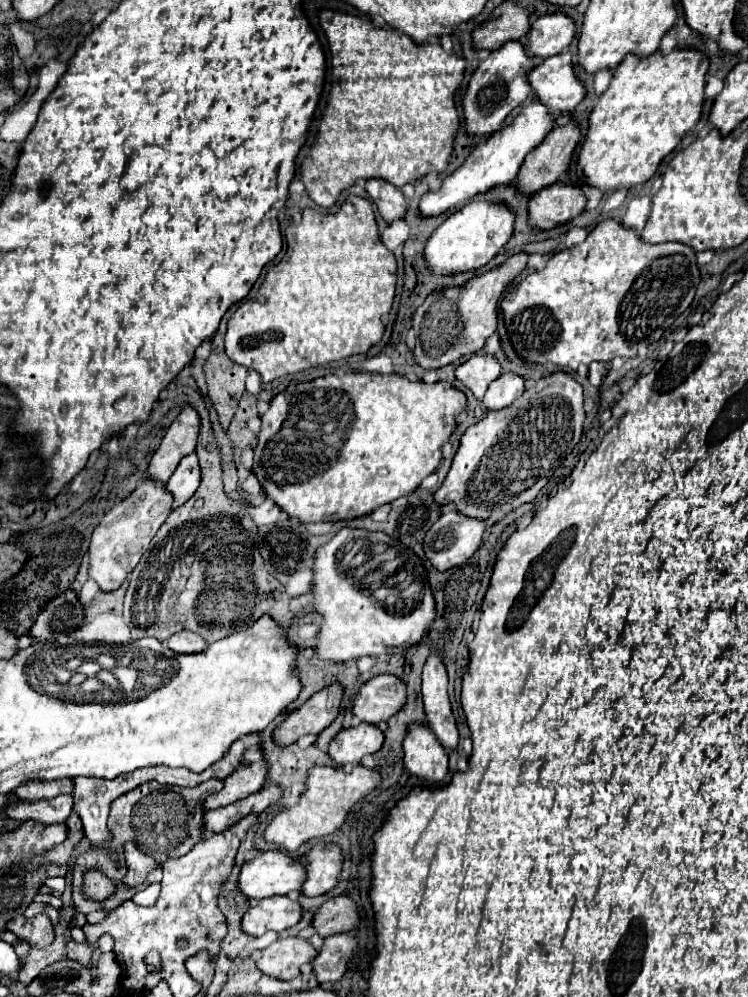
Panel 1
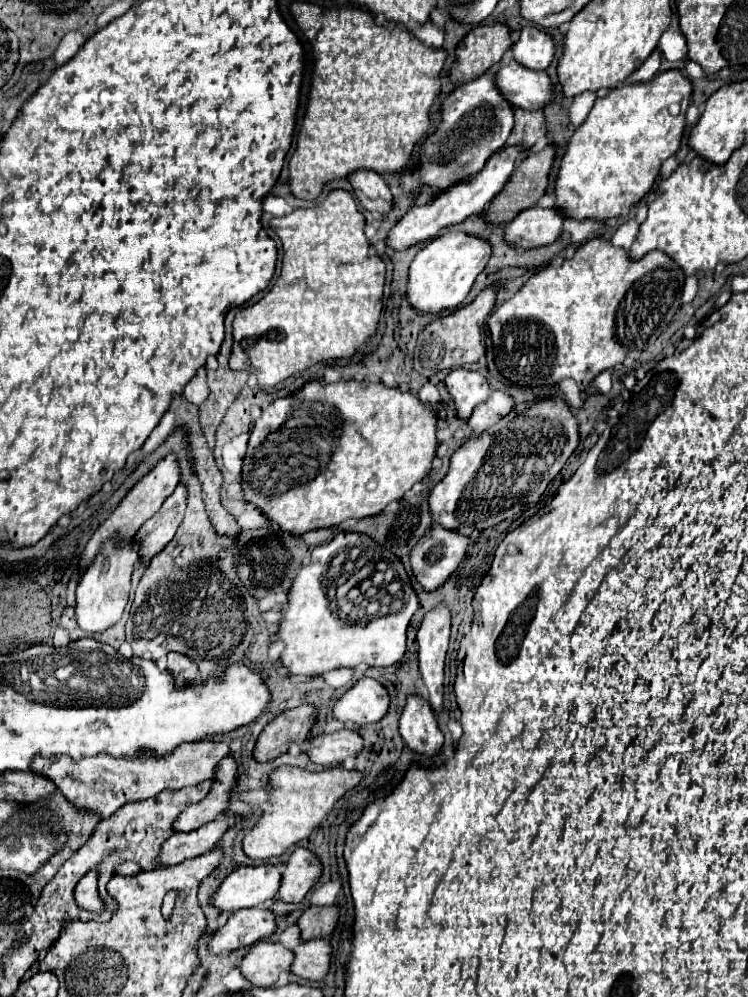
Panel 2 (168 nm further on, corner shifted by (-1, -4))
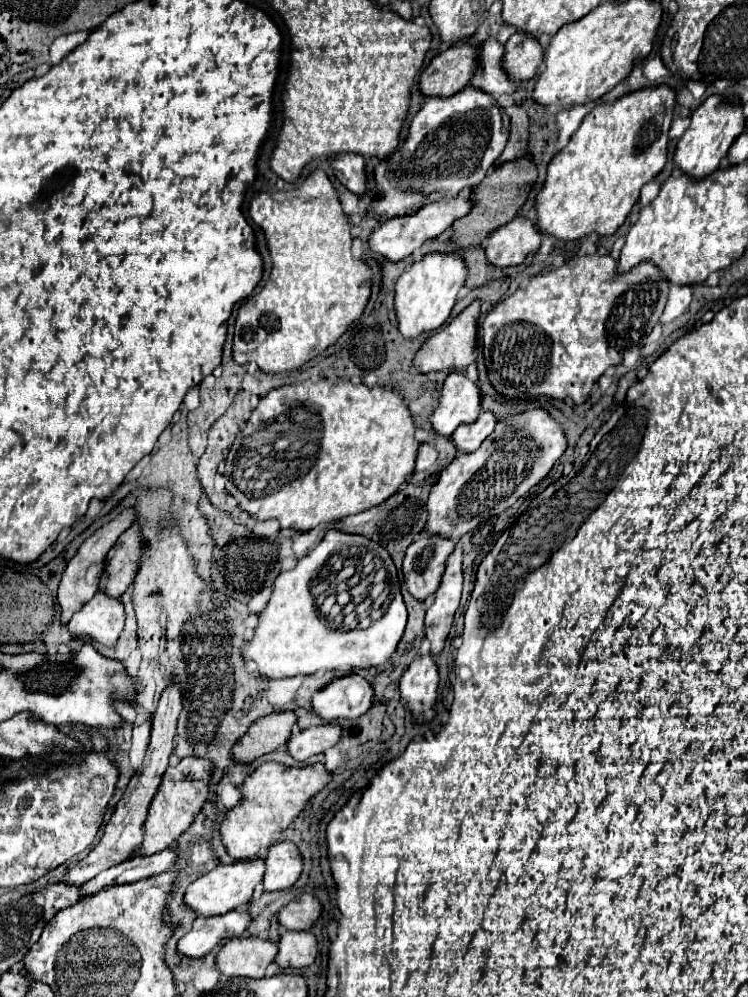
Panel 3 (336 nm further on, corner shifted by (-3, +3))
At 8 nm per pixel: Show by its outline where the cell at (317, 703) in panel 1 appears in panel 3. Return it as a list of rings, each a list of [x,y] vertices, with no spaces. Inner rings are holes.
[[[277,711],[255,721],[247,733],[237,741],[233,757],[239,763],[253,763],[255,759],[283,747],[297,727],[297,715],[293,711]]]

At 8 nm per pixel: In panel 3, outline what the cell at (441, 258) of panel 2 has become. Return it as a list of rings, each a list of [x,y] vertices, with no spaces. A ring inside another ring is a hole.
[[[459,251],[451,253],[427,253],[419,261],[411,263],[407,273],[397,279],[395,285],[395,313],[399,319],[399,331],[411,339],[423,331],[441,327],[453,311],[459,289],[467,279],[467,263]]]

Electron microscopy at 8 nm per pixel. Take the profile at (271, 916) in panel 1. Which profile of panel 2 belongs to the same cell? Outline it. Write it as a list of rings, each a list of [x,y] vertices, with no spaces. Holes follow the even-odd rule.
[[[265,908],[237,910],[229,916],[227,924],[217,928],[209,940],[209,952],[223,954],[237,948],[253,946],[275,932],[275,914]]]

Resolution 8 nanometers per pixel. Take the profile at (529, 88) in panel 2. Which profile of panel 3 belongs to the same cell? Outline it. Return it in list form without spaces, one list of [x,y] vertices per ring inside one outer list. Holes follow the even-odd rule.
[[[489,37],[481,45],[481,63],[471,79],[471,85],[493,97],[513,95],[519,89],[519,83],[511,81],[503,71],[503,45],[495,37]]]

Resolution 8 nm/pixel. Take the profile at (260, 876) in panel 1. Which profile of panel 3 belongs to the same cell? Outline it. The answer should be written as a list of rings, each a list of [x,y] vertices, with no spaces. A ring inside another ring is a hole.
[[[249,859],[249,861],[237,861],[233,865],[219,865],[207,875],[193,881],[191,887],[187,887],[185,903],[189,903],[197,911],[197,915],[207,915],[207,917],[223,915],[237,907],[245,907],[253,897],[255,885],[263,881],[263,871],[265,871],[263,859]]]

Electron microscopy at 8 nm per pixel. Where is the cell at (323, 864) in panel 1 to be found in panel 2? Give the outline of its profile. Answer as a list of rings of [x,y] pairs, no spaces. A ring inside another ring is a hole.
[[[297,848],[283,868],[283,880],[279,888],[279,900],[283,902],[301,902],[305,894],[317,884],[321,874],[319,858],[307,848]]]

